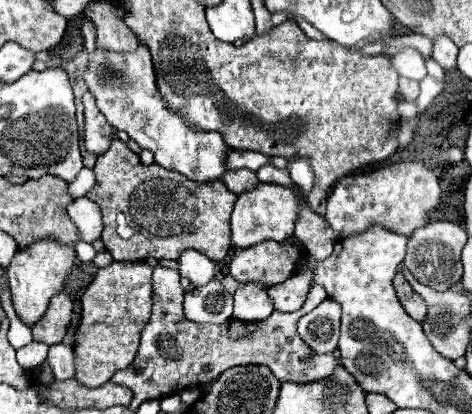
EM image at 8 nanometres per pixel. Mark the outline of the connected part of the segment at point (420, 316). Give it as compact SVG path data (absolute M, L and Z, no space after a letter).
M401 273L395 275L393 279L393 287L397 291L397 297L403 305L403 309L415 319L415 321L423 321L425 313L427 313L427 305L423 303L423 299L411 289L411 285L405 281L405 277Z

